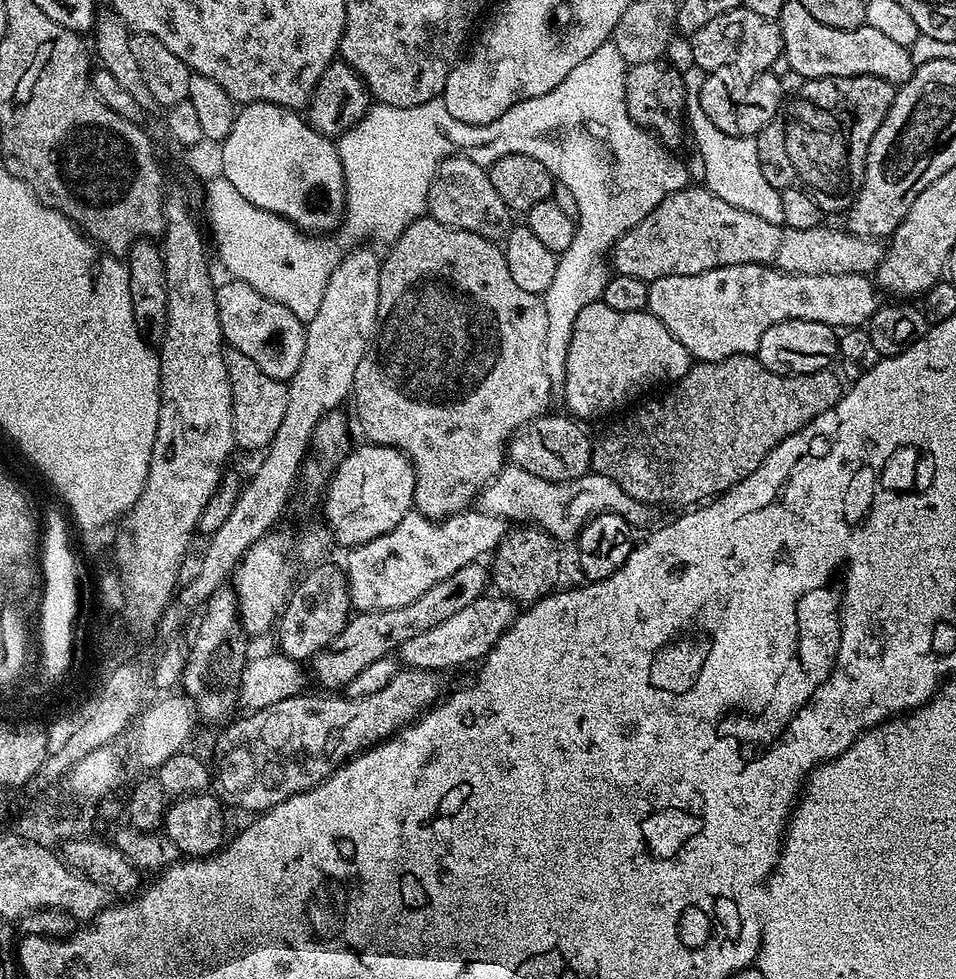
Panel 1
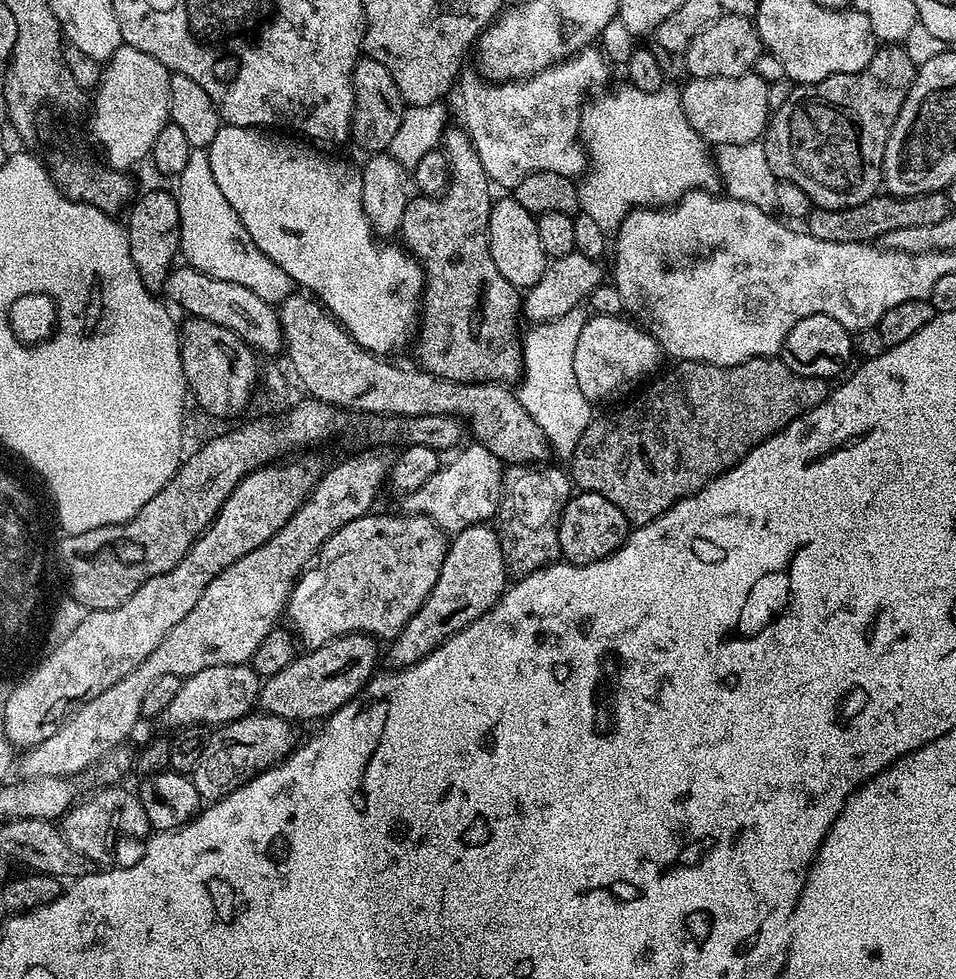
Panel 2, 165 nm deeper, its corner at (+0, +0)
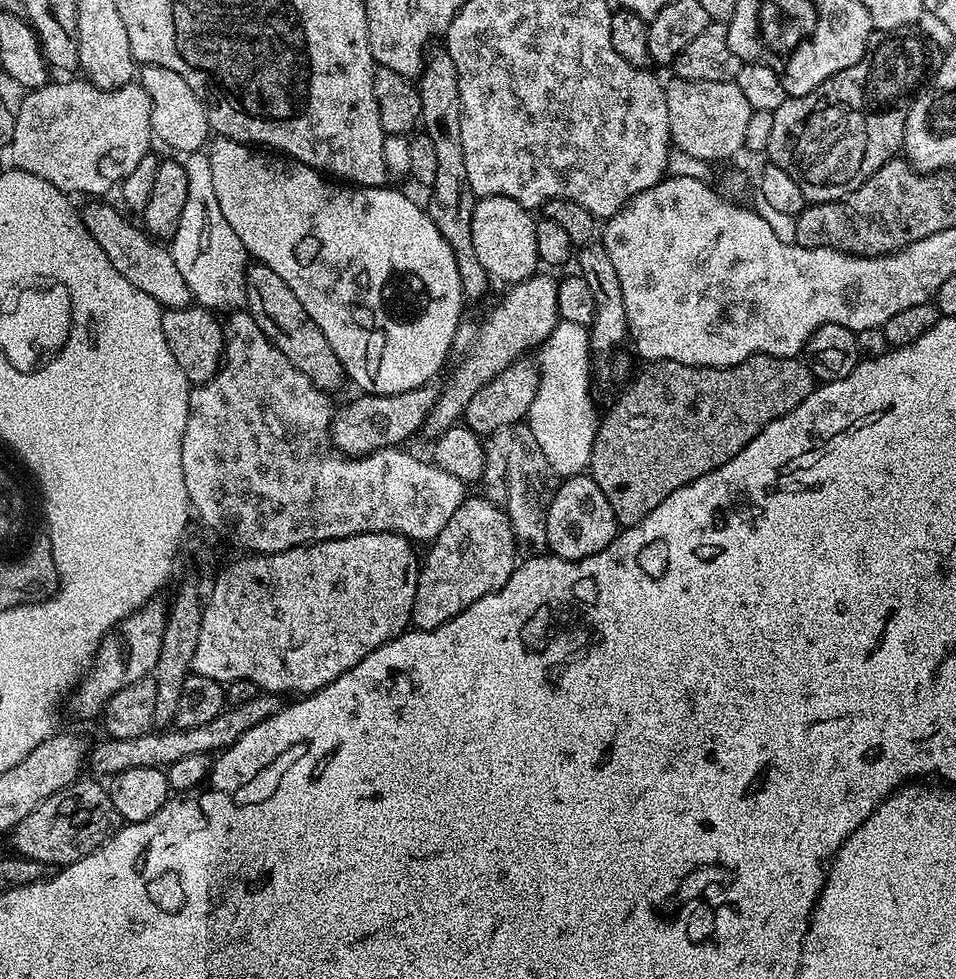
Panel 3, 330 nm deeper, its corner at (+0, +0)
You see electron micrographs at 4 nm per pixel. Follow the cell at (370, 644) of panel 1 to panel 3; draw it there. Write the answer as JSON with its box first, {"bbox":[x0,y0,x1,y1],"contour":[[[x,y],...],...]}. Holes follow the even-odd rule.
{"bbox":[86,694,282,778],"contour":[[[257,694],[250,698],[250,702],[232,704],[225,707],[218,718],[206,722],[206,726],[194,726],[193,728],[177,728],[175,726],[167,730],[149,730],[143,732],[138,738],[104,738],[101,744],[91,745],[90,755],[86,764],[89,769],[93,768],[95,775],[100,778],[111,778],[117,776],[122,770],[134,770],[138,766],[147,768],[167,769],[178,758],[187,758],[189,754],[219,754],[224,749],[234,746],[246,730],[258,726],[258,722],[266,722],[266,718],[275,716],[282,707],[282,700],[276,694]]]}

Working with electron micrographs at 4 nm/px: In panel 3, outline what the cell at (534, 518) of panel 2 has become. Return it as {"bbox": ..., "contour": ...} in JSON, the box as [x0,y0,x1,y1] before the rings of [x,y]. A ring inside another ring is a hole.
{"bbox":[483,422,556,551],"contour":[[[526,422],[504,426],[487,439],[485,452],[483,493],[495,504],[502,505],[511,519],[517,543],[532,548],[528,550],[541,551],[548,542],[545,515],[556,489],[556,475],[534,432]]]}

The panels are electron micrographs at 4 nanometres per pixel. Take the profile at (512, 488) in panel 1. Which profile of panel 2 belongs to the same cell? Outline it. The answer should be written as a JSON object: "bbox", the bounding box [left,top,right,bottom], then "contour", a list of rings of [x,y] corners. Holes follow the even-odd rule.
{"bbox":[403,442,506,534],"contour":[[[475,442],[469,443],[453,456],[456,457],[449,464],[447,461],[426,482],[422,482],[418,490],[403,497],[405,513],[428,516],[448,534],[466,530],[471,524],[491,521],[497,515],[500,510],[506,469],[498,457],[490,454],[490,450]]]}

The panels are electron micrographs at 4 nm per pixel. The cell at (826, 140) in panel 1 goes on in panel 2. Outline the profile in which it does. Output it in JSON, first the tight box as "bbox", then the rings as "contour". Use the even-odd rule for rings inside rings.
{"bbox":[762,46,917,210],"contour":[[[880,46],[877,47],[876,53],[872,55],[866,67],[854,74],[834,74],[830,78],[822,78],[822,82],[796,84],[793,87],[790,98],[786,98],[786,103],[771,113],[768,127],[762,137],[762,143],[766,150],[766,162],[770,162],[770,170],[775,174],[777,181],[794,182],[794,186],[799,186],[801,190],[806,190],[806,194],[812,199],[815,207],[829,208],[830,210],[858,206],[870,199],[871,196],[877,195],[881,191],[884,179],[886,142],[890,138],[890,130],[902,110],[902,102],[906,102],[906,94],[914,82],[917,67],[917,61],[912,61],[911,54],[904,49],[904,46]]]}

